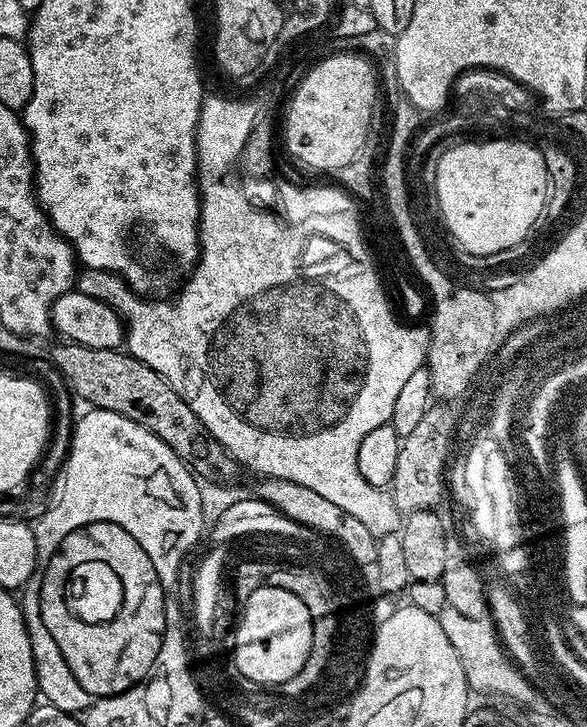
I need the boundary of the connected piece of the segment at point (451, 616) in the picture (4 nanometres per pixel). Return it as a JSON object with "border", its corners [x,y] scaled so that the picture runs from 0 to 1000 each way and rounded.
{"border":[[[761,834],[750,839],[746,851],[760,878],[773,889],[775,898],[787,911],[789,926],[794,927],[797,945],[806,953],[842,952],[893,971],[906,970],[920,959],[911,944],[891,931],[888,923],[871,909],[864,908],[836,851],[830,849],[801,851]]]}

